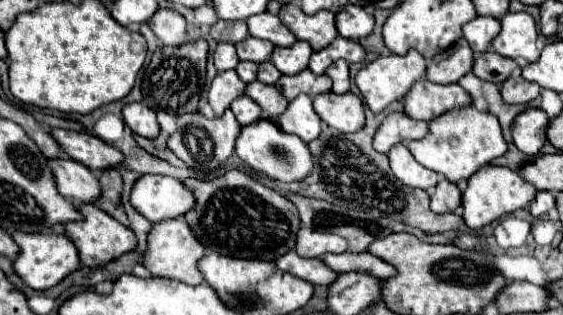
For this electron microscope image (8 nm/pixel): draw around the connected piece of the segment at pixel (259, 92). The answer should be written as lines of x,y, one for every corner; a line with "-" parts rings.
252,81
246,85
246,95
254,99
262,111
268,115
268,119
276,121
288,107
286,97
274,87
274,85
264,85
260,81

